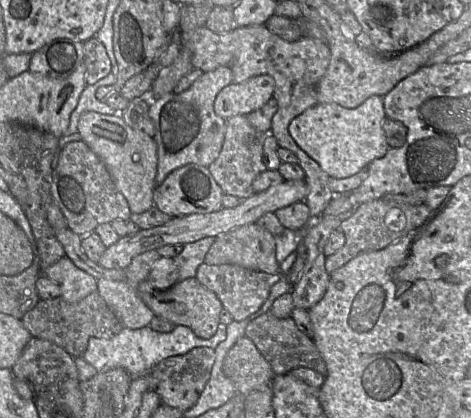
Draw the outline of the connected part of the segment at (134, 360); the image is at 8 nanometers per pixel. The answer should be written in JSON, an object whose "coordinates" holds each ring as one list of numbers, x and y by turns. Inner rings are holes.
{"coordinates":[[220,323,213,337,202,339,186,326,175,326,169,333,155,332,148,326,140,329,124,327,119,334,110,339,91,337,81,358,92,365,98,372,122,368,134,377,149,373,154,366,166,358,184,355,194,348,208,347,215,350,226,339,226,329,227,326]]}

